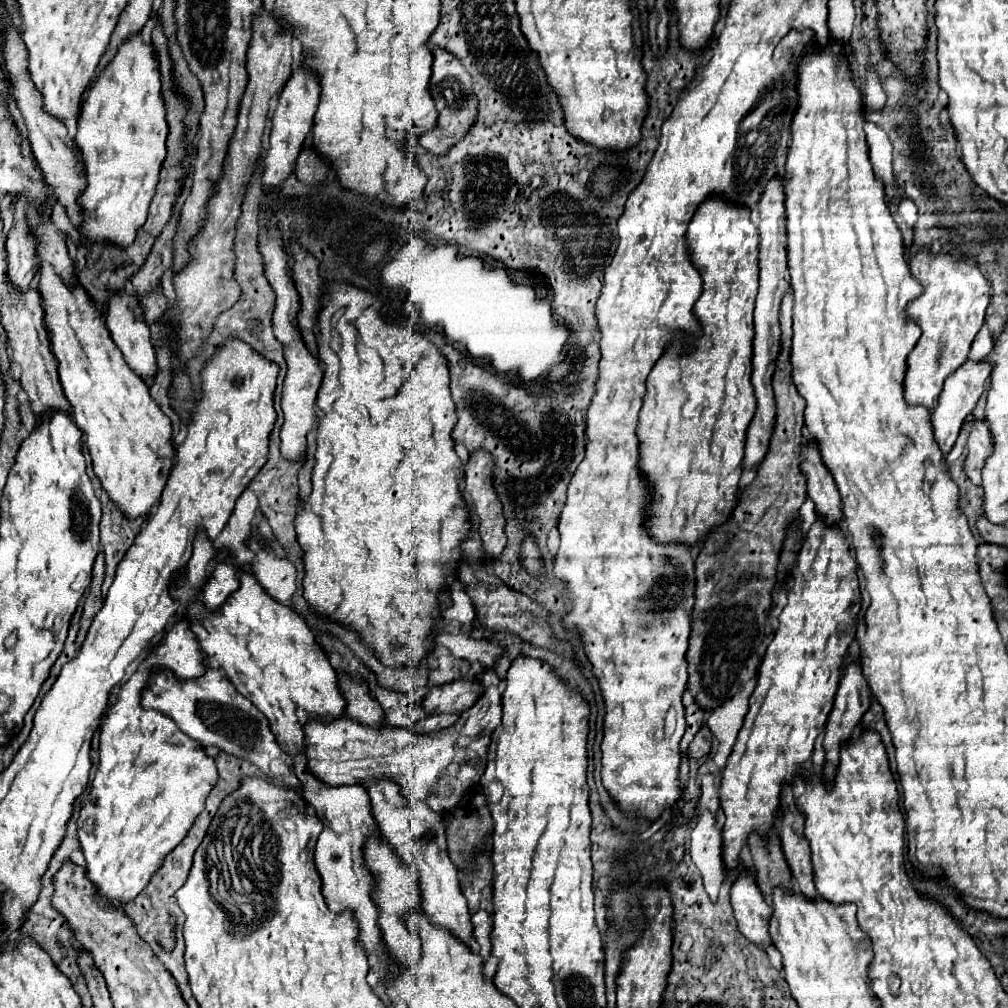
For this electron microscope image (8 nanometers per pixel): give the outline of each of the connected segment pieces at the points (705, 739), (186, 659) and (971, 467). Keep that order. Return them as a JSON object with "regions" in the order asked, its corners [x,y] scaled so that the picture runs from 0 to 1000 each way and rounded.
{"regions":[[[[697,718],[684,738],[684,748],[697,752],[703,748],[703,742],[705,742],[705,726],[703,726],[701,718]]],[[[186,615],[178,617],[170,623],[160,635],[158,643],[154,643],[148,655],[140,657],[136,667],[124,677],[118,694],[112,702],[108,702],[102,720],[100,720],[100,736],[98,736],[98,762],[90,776],[88,794],[82,796],[76,813],[76,827],[86,855],[86,871],[94,879],[94,889],[108,901],[118,903],[122,897],[132,893],[148,875],[152,865],[160,859],[162,849],[168,847],[188,825],[191,813],[203,802],[203,792],[215,776],[215,760],[213,754],[207,752],[201,740],[182,728],[176,718],[162,710],[156,704],[140,702],[140,685],[146,677],[148,665],[152,661],[164,661],[176,667],[178,673],[195,673],[201,669],[197,639],[188,625]]],[[[963,417],[961,419],[961,433],[959,433],[959,454],[957,454],[957,470],[965,480],[973,480],[973,464],[977,454],[985,446],[983,431],[977,417]]]]}

